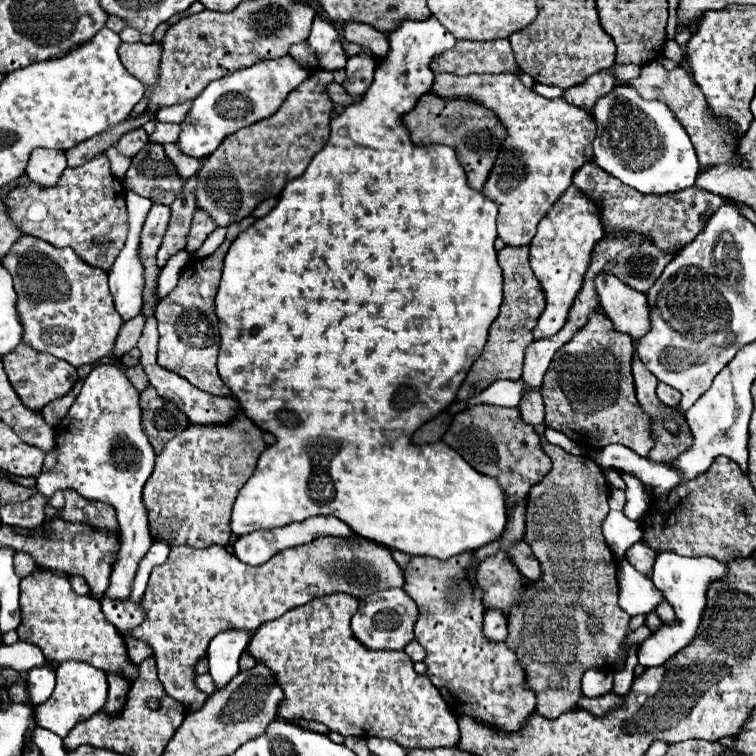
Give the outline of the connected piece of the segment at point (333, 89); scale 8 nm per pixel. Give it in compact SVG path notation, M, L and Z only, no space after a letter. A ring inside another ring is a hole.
M331 82L331 84L327 86L327 94L329 94L329 98L331 98L335 104L341 104L341 106L347 106L347 104L353 104L353 102L359 100L359 98L347 96L347 92L343 90L343 86L337 84L337 82Z

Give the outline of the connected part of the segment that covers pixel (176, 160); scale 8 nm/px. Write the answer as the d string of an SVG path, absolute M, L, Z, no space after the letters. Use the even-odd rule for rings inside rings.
M165 144L163 148L165 148L165 156L175 164L177 174L179 174L181 180L189 180L199 170L201 162L195 160L195 158L191 158L191 156L183 156L179 152L179 148L175 148L175 144Z

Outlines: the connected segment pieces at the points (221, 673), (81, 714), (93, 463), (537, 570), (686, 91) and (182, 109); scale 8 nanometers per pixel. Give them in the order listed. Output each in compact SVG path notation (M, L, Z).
M227 630L217 634L207 650L209 674L217 686L227 684L239 672L239 656L247 648L251 634L243 630Z
M63 662L57 668L57 686L51 698L43 702L41 706L37 706L35 710L37 724L63 738L77 722L87 720L89 716L99 712L105 706L105 696L107 696L105 672L83 662Z
M113 362L93 366L83 380L83 388L69 408L67 416L55 426L55 434L59 452L57 464L51 472L43 472L37 478L37 490L47 498L65 488L83 490L83 474L89 474L89 500L111 504L117 510L117 520L121 528L121 550L111 572L107 598L127 600L137 564L153 544L147 508L143 504L143 486L149 480L155 464L155 452L141 428L139 392L129 382L127 372Z
M519 542L519 544L515 544L515 548L511 548L511 560L515 560L515 566L521 570L521 574L527 580L541 578L541 564L525 542Z
M649 62L641 68L641 76L631 80L639 94L645 100L661 100L669 106L673 116L681 122L685 132L689 134L695 150L697 150L697 160L703 168L711 168L717 164L735 164L739 160L737 156L737 146L739 146L739 136L737 136L737 126L725 118L725 116L713 116L709 122L705 122L705 110L707 110L707 100L701 92L701 88L695 84L691 74L683 66L675 66L673 70L663 68L659 62Z
M191 102L179 104L175 108L163 108L163 110L157 112L157 120L159 122L181 122L185 112L189 112L189 106L191 106Z

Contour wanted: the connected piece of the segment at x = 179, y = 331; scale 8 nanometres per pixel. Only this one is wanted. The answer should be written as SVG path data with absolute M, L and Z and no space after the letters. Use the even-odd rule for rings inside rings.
M253 216L243 218L239 224L231 224L227 228L225 242L207 258L191 260L179 278L179 284L171 294L167 294L155 308L155 318L159 324L159 352L157 364L165 370L179 374L189 380L193 386L215 394L215 396L231 396L231 390L223 384L217 372L217 352L219 352L219 320L215 316L215 294L221 280L223 258L231 246L231 242L247 230L255 222Z

